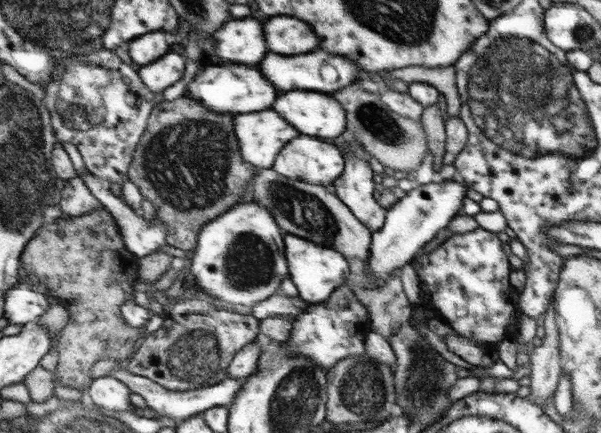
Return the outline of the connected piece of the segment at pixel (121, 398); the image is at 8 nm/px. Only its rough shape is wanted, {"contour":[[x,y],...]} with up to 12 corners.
{"contour":[[115,375],[95,379],[88,395],[100,407],[133,412],[133,390]]}

